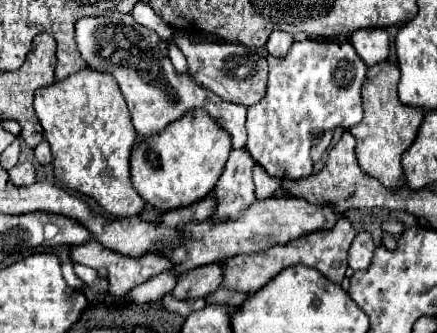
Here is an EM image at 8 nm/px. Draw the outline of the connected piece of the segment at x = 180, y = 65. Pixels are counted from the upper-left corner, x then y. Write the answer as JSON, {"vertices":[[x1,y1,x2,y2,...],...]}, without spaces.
{"vertices":[[169,40,167,44,169,44,169,58,171,58,173,66,177,68,177,72,185,72,185,68,187,68,187,60,185,60,183,52,177,48,177,44,175,44,173,40]]}

